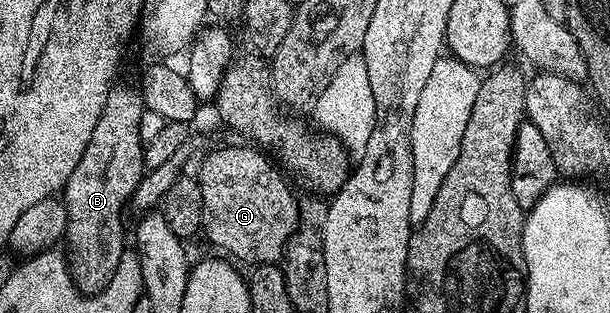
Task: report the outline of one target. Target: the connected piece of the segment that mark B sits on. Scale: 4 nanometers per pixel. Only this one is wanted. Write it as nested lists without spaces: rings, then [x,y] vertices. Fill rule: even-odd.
[[[112,85],[101,119],[93,127],[93,139],[81,155],[81,163],[69,175],[61,197],[67,207],[65,245],[71,248],[69,264],[76,285],[90,295],[110,281],[125,252],[123,246],[123,208],[145,176],[141,137],[141,117],[145,110],[143,94],[131,85]]]

